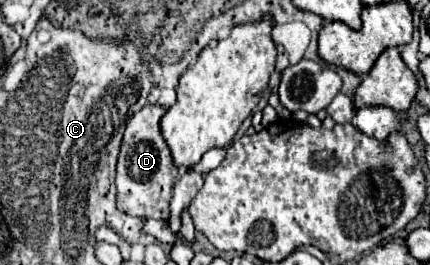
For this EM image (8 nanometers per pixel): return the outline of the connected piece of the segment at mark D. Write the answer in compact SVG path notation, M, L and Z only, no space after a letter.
M144 106L132 116L126 124L124 138L120 144L118 170L116 170L116 188L118 188L118 210L140 216L140 218L170 218L170 198L172 198L172 180L178 174L174 168L170 150L160 134L160 118L164 116L164 106Z

